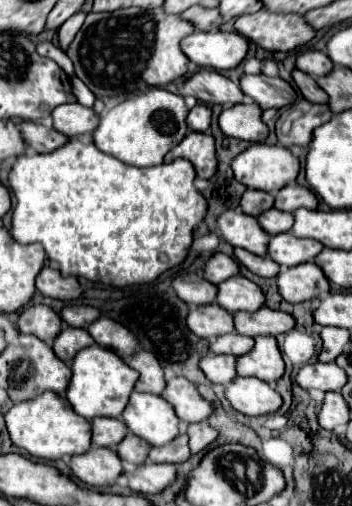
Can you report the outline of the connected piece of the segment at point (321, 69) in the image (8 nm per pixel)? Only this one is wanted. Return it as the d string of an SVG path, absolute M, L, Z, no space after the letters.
M309 50L309 52L305 52L305 54L301 54L297 58L297 68L307 72L309 76L317 78L317 76L325 76L327 72L331 72L333 62L331 62L331 58L325 52Z

